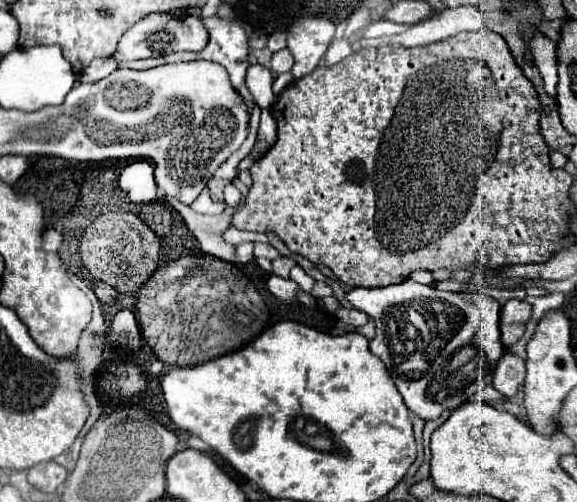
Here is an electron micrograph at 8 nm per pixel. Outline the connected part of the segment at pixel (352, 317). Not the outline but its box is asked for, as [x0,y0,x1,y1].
[337,307,368,328]

